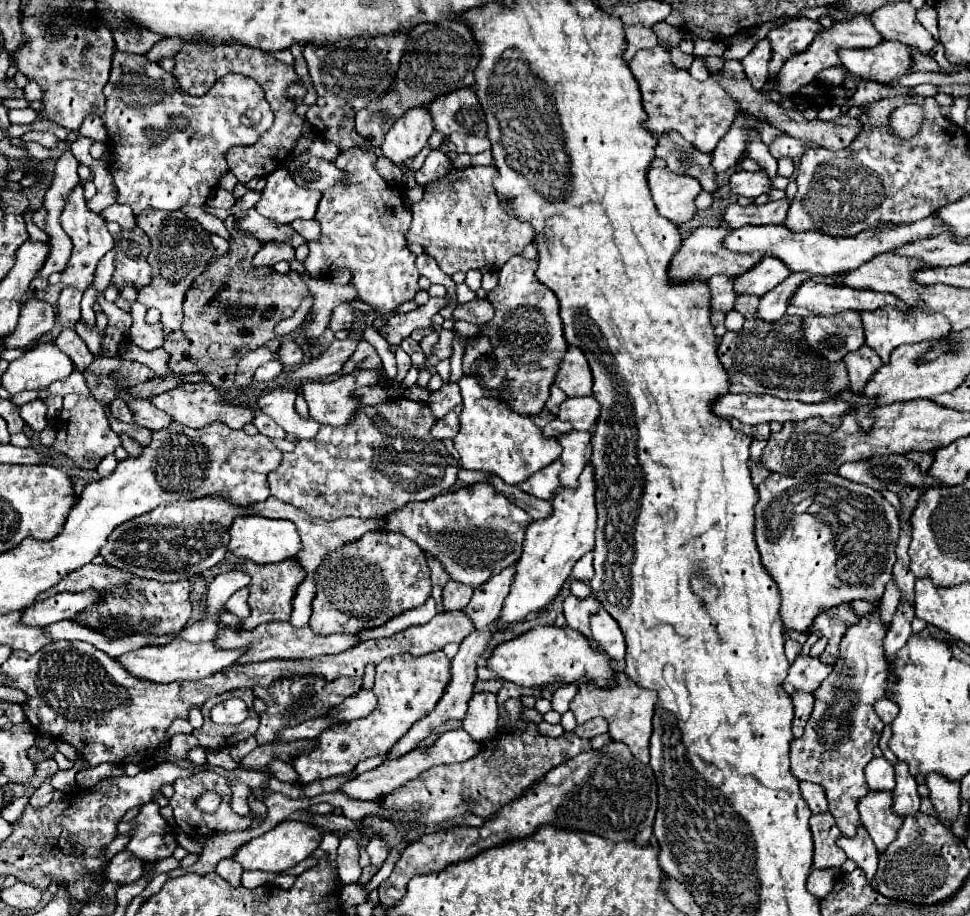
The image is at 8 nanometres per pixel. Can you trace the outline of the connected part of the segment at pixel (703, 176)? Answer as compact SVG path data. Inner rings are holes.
M665 134L657 136L657 146L655 146L655 156L663 158L667 162L667 168L677 172L677 174L687 174L693 176L695 180L701 182L703 190L715 192L719 190L717 184L717 174L711 166L711 156L695 150L685 138L679 138L679 134Z

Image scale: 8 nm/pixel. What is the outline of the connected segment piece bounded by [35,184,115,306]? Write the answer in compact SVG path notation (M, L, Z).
M77 184L69 192L69 196L65 200L65 208L61 212L61 226L63 226L63 230L67 232L67 236L73 242L71 258L69 258L65 270L61 272L61 282L58 285L49 286L47 289L41 290L41 292L35 292L37 300L47 300L53 306L57 305L60 292L66 287L72 286L73 288L77 288L77 290L81 290L81 292L85 292L91 286L91 282L93 282L93 270L97 268L97 262L115 246L113 236L105 228L103 216L89 212L89 208L85 204L85 198L83 198L83 186L81 184Z

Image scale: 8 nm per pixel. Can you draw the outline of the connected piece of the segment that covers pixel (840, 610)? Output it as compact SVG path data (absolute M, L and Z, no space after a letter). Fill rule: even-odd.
M839 604L833 606L829 610L823 610L815 616L813 628L817 628L827 640L827 648L825 652L819 656L819 660L823 664L835 664L839 658L839 642L843 638L843 632L847 630L847 626L857 622L857 614L851 610L849 604Z

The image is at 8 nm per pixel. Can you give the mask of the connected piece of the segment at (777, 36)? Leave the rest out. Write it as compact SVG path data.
M807 18L791 20L779 28L773 28L767 36L767 40L771 42L771 48L773 48L773 56L769 62L769 80L773 82L773 72L781 70L787 56L795 56L795 54L807 50L807 46L813 42L815 34L821 30L823 30L823 26L819 22L807 20Z

